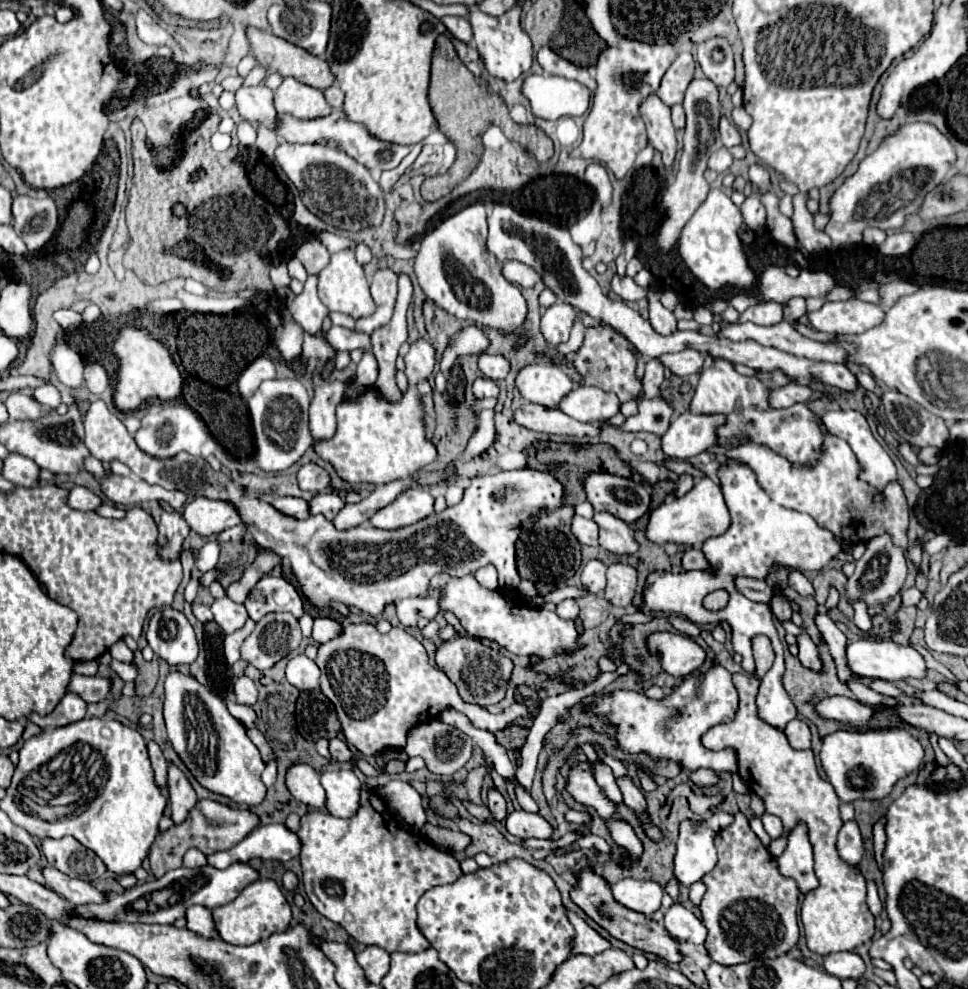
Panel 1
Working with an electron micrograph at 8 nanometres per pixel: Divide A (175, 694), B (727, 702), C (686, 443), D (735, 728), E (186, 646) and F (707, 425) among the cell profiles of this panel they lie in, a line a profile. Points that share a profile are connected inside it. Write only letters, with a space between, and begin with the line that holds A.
A
B
C F
D
E

